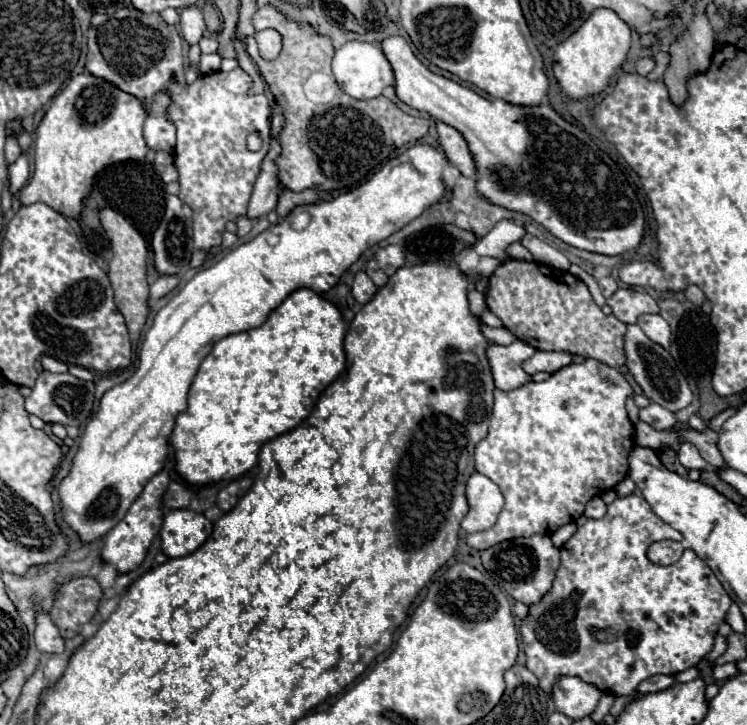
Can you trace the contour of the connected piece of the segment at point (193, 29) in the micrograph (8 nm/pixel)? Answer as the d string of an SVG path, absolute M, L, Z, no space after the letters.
M190 6L190 8L182 10L182 14L180 14L180 26L182 26L182 38L190 46L198 44L200 38L204 36L204 30L206 30L202 12L196 6Z

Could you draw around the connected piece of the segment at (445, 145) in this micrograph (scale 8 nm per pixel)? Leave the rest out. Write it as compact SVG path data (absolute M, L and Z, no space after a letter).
M438 122L436 128L438 128L438 140L442 146L442 152L448 158L448 162L456 166L462 172L462 176L474 178L476 176L474 158L470 156L466 140L460 136L460 132L456 132L452 126L442 124L442 122Z

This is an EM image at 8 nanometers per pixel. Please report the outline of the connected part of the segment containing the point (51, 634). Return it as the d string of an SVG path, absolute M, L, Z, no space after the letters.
M44 612L36 614L34 640L36 640L38 650L44 654L62 654L64 652L64 640L62 640L58 628L54 626L54 622L50 620L50 616Z

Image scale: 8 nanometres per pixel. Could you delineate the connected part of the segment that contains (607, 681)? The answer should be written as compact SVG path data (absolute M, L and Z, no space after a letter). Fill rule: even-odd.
M630 494L630 496L624 496L624 498L616 498L610 506L608 506L608 512L602 520L592 520L588 518L584 526L578 528L578 532L560 548L562 550L562 564L556 572L556 578L554 578L554 586L550 588L550 592L536 604L530 606L530 612L528 616L522 620L522 626L520 626L520 636L522 636L522 644L524 644L524 654L526 654L526 666L528 670L532 670L532 674L536 674L538 682L540 682L540 688L550 694L552 692L552 686L554 682L562 676L562 674L568 674L568 676L580 676L584 682L588 684L594 684L598 686L602 692L606 694L614 694L614 696L634 696L636 694L636 686L646 680L646 678L652 678L656 674L678 674L690 666L696 666L710 650L712 650L712 644L714 644L714 636L718 632L718 626L724 622L726 618L726 612L730 608L730 596L726 594L726 590L722 588L720 580L714 576L714 572L708 568L708 564L698 558L692 550L684 550L682 558L672 564L672 566L656 566L654 562L648 560L646 552L648 552L648 546L652 542L658 542L658 540L682 540L682 534L674 528L670 528L664 520L660 520L650 504L642 498L642 496L636 496L636 494ZM596 630L600 632L608 632L606 640L600 640L596 636Z

